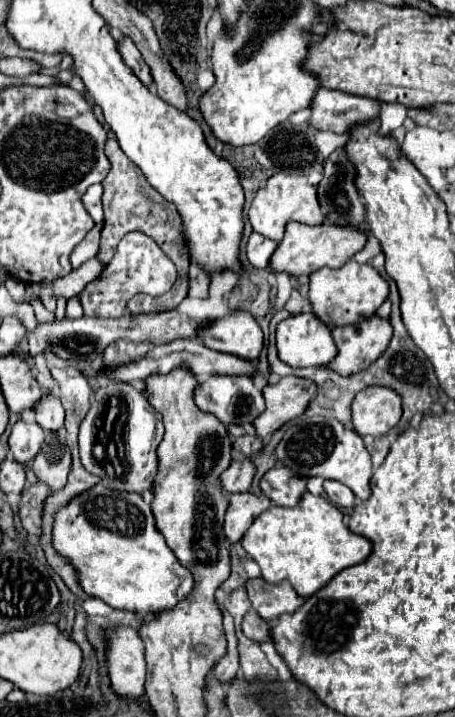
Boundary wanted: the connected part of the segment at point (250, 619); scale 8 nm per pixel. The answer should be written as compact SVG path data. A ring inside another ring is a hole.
M250 611L246 617L244 617L244 623L242 623L242 631L248 639L256 641L256 643L264 643L264 641L272 641L270 637L270 625L258 617L258 613Z

